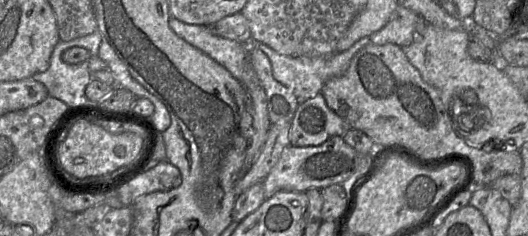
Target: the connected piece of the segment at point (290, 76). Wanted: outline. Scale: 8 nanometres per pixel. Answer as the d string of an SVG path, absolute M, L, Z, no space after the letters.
M370 36L363 37L345 51L319 57L287 56L279 54L261 43L255 43L255 46L258 47L270 60L272 74L275 80L289 88L300 103L321 93L322 87L327 80L343 74L348 68L353 56L369 42Z

